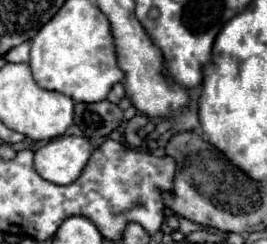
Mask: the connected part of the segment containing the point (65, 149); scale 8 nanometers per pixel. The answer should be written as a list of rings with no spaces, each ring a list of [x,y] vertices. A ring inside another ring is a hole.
[[[60,136],[34,152],[36,172],[52,184],[72,184],[84,170],[92,146],[82,136]]]

